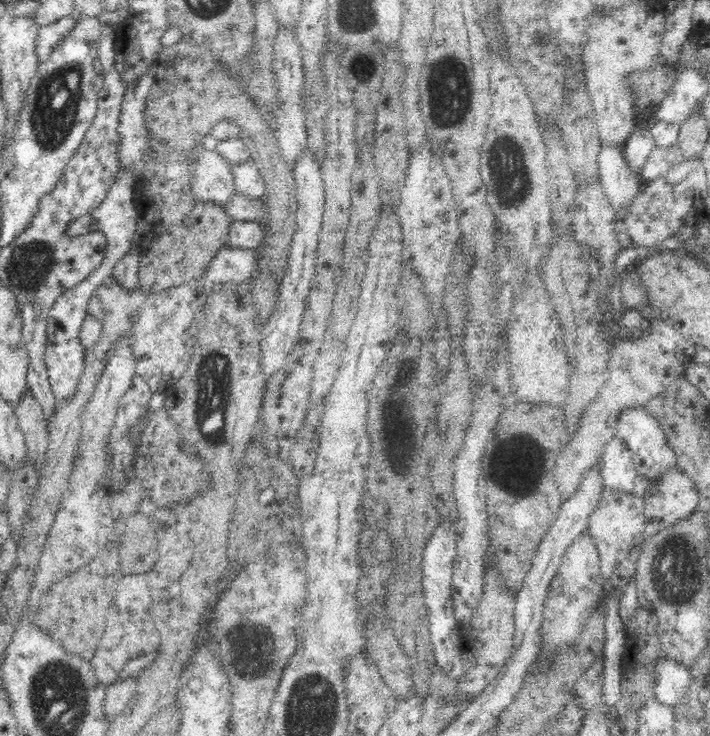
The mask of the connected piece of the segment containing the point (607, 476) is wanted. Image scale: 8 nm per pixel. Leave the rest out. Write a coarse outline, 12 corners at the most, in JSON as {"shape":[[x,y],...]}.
{"shape":[[615,436],[604,447],[599,471],[605,486],[634,490],[638,468]]}

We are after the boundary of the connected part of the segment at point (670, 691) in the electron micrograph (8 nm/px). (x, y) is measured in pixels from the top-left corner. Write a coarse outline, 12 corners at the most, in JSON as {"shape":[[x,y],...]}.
{"shape":[[664,654],[651,673],[656,698],[672,708],[690,692],[689,669]]}

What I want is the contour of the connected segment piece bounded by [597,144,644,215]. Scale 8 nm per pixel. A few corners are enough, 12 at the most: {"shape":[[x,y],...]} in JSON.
{"shape":[[602,144],[602,190],[615,215],[626,212],[644,182],[620,146]]}

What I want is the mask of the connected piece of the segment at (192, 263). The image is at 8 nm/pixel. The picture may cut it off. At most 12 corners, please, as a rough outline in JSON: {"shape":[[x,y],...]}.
{"shape":[[197,202],[141,257],[149,294],[203,277],[228,245],[224,206]]}

